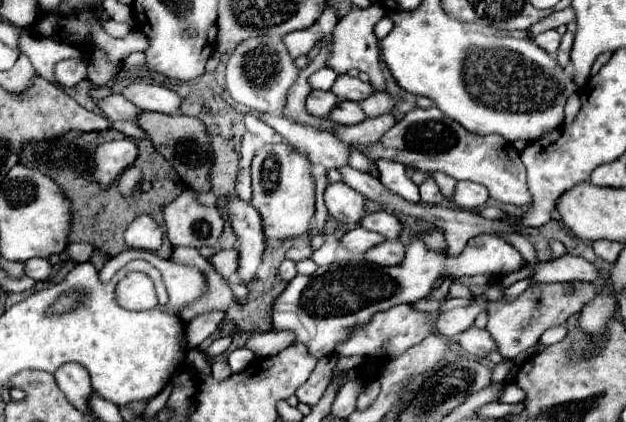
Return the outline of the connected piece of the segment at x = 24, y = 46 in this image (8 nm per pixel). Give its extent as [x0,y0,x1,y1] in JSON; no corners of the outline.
[21,35,84,83]

